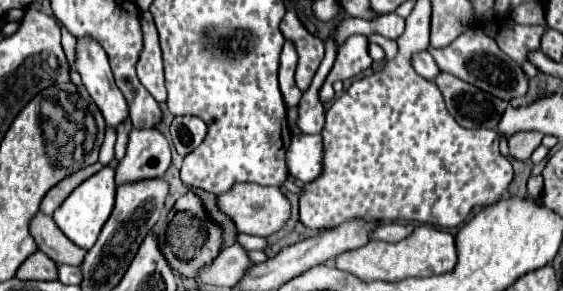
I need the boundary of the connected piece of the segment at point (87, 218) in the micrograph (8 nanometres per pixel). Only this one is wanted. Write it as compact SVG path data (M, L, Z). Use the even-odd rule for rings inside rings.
M104 166L98 174L84 180L68 196L68 200L64 200L64 204L58 208L58 212L54 212L54 222L74 244L90 250L96 244L100 230L104 228L106 220L110 218L110 214L114 210L114 198L116 198L116 170L110 166Z

